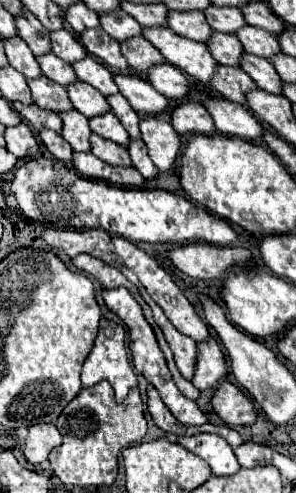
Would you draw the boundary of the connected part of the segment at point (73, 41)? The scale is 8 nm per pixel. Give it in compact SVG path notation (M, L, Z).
M66 29L62 31L52 31L50 33L50 41L52 41L52 53L56 57L60 57L62 61L66 63L76 63L76 61L82 61L88 53L86 49L82 47L82 43Z

